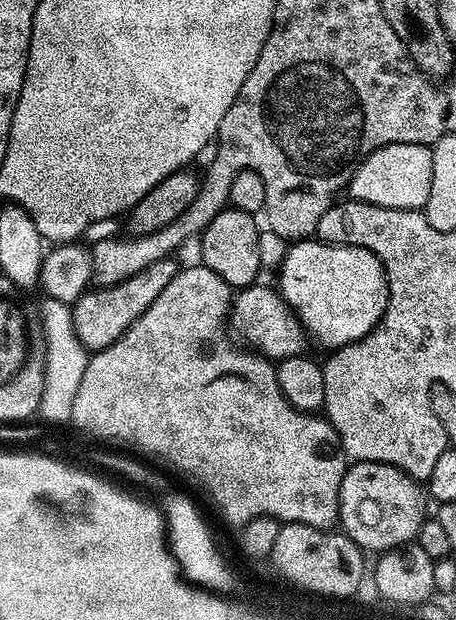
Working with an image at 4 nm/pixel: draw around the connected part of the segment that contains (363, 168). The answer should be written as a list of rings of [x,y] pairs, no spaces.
[[[389,144],[368,154],[358,166],[349,183],[350,197],[356,202],[398,210],[423,210],[433,184],[431,146],[421,144]]]

